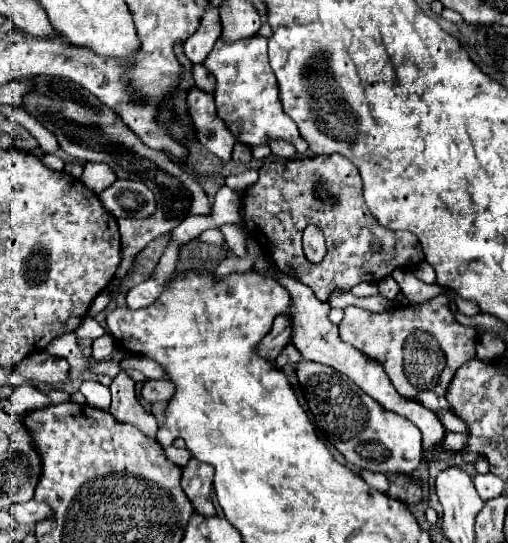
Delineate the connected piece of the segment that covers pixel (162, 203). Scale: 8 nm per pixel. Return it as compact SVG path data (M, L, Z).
M36 76L30 82L32 88L24 94L22 108L56 136L60 148L66 154L84 162L104 162L116 172L118 178L138 180L146 184L156 196L156 212L148 216L148 220L130 220L130 218L118 220L124 244L122 264L116 272L118 278L128 272L132 258L140 250L144 250L144 246L150 240L170 232L182 222L182 218L190 214L206 216L212 212L206 192L202 190L196 176L192 176L182 164L172 160L166 152L144 146L144 142L138 140L138 136L120 120L120 116L116 116L112 108L108 108L96 96L92 96L92 92L58 76Z

